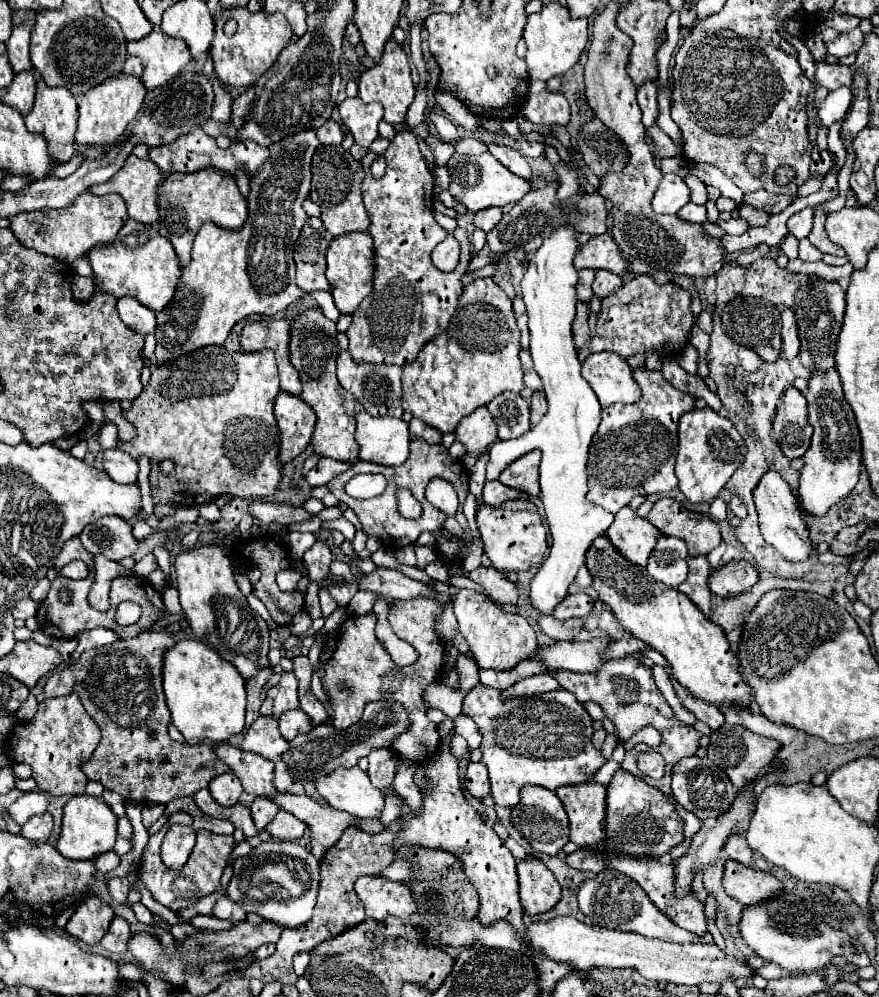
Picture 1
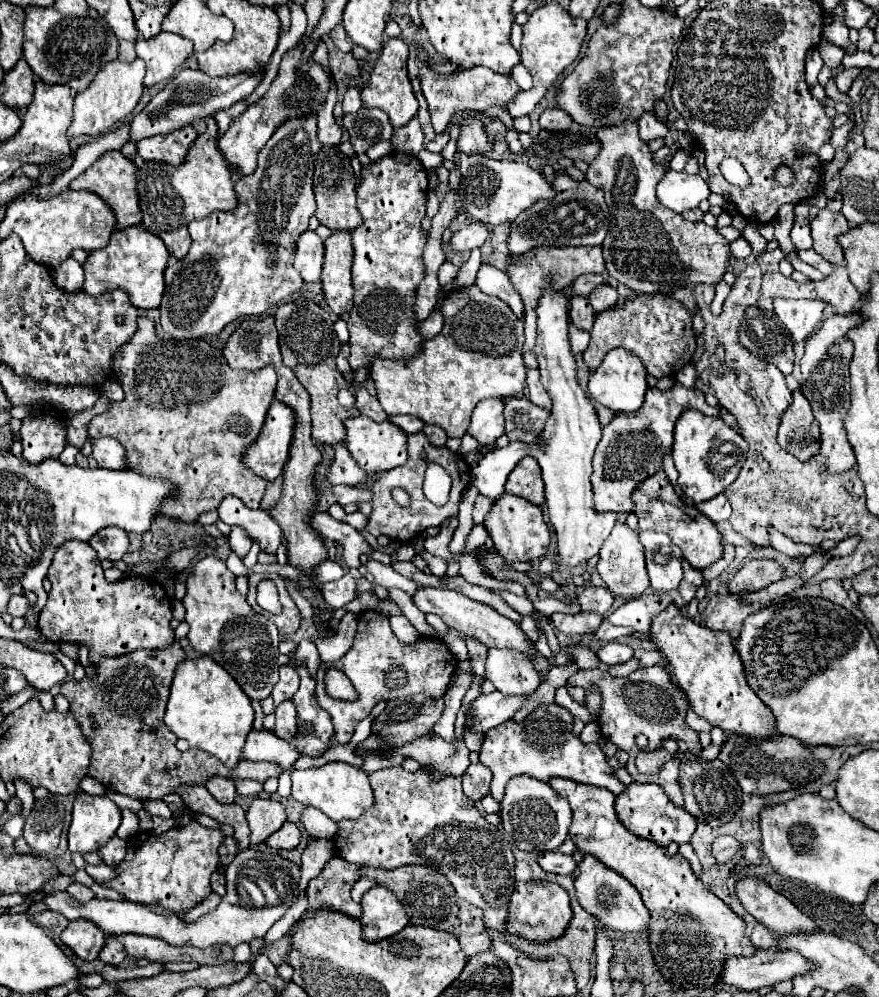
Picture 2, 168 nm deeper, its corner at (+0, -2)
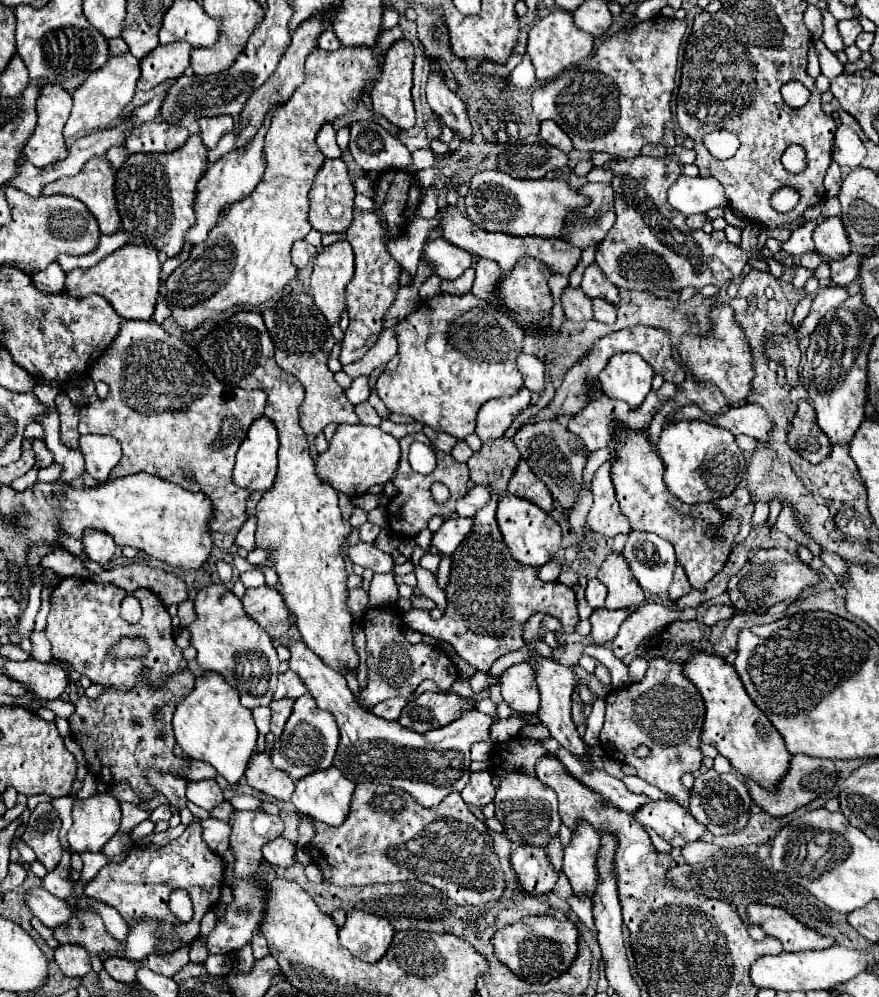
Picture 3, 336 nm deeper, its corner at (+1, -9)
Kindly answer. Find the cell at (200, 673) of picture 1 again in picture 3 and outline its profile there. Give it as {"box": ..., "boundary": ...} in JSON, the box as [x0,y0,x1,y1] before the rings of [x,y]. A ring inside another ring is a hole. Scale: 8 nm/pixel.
{"box":[172,673,256,783],"boundary":[[[204,673],[196,677],[194,689],[176,705],[172,727],[176,743],[184,755],[210,763],[224,779],[238,783],[256,747],[256,725],[250,709],[240,705],[238,691],[230,687],[218,673]]]}

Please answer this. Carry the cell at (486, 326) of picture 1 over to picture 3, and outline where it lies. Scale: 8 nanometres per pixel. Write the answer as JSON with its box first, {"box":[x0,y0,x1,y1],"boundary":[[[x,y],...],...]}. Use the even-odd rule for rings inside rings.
{"box":[376,293,524,441],"boundary":[[[440,293],[420,303],[416,311],[396,325],[396,333],[400,363],[394,371],[386,371],[382,377],[378,377],[376,393],[390,413],[408,415],[414,421],[432,427],[434,431],[444,431],[460,441],[466,439],[470,433],[474,433],[476,413],[482,403],[504,395],[514,395],[524,385],[522,373],[516,367],[516,359],[524,349],[524,329],[496,305],[474,297],[472,293],[460,297]]]}

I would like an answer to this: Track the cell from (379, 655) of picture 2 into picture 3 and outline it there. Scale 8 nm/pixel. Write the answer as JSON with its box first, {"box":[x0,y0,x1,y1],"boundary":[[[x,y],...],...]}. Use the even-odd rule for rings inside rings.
{"box":[358,609,456,709],"boundary":[[[368,609],[364,615],[364,631],[368,639],[368,685],[358,691],[358,701],[364,709],[370,709],[390,697],[408,697],[424,679],[432,679],[442,691],[446,691],[456,681],[456,667],[444,651],[428,643],[410,645],[400,635],[400,629],[402,619],[398,613],[394,613],[392,617],[390,609]],[[384,677],[388,677],[388,681]]]}

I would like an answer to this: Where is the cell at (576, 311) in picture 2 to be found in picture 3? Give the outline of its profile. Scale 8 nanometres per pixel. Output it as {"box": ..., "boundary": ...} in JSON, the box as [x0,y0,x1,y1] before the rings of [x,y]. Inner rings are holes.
{"box":[562,287,592,323],"boundary":[[[566,287],[562,295],[562,307],[572,323],[584,323],[592,319],[592,299],[586,297],[582,289]]]}

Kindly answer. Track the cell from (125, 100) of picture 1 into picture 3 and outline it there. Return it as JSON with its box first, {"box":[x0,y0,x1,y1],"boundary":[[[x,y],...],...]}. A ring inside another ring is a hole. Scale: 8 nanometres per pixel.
{"box":[64,53,140,139],"boundary":[[[132,53],[110,55],[108,63],[100,67],[96,73],[92,73],[92,77],[88,77],[88,81],[84,81],[84,85],[80,85],[80,89],[74,91],[74,107],[66,121],[64,137],[68,139],[78,135],[80,131],[90,133],[114,125],[122,117],[124,107],[132,101],[138,77],[140,77],[140,61]]]}

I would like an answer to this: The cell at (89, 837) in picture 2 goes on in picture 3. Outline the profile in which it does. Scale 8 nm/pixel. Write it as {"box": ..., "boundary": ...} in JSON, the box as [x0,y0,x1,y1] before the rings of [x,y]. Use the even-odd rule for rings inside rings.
{"box":[68,793,120,853],"boundary":[[[96,793],[88,799],[76,799],[72,807],[72,827],[68,831],[68,843],[74,853],[102,851],[102,847],[120,829],[120,803],[106,795]]]}

